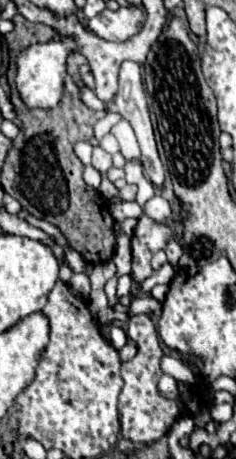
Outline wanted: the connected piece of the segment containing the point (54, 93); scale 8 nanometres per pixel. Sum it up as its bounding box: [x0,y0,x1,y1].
[16,38,78,108]

